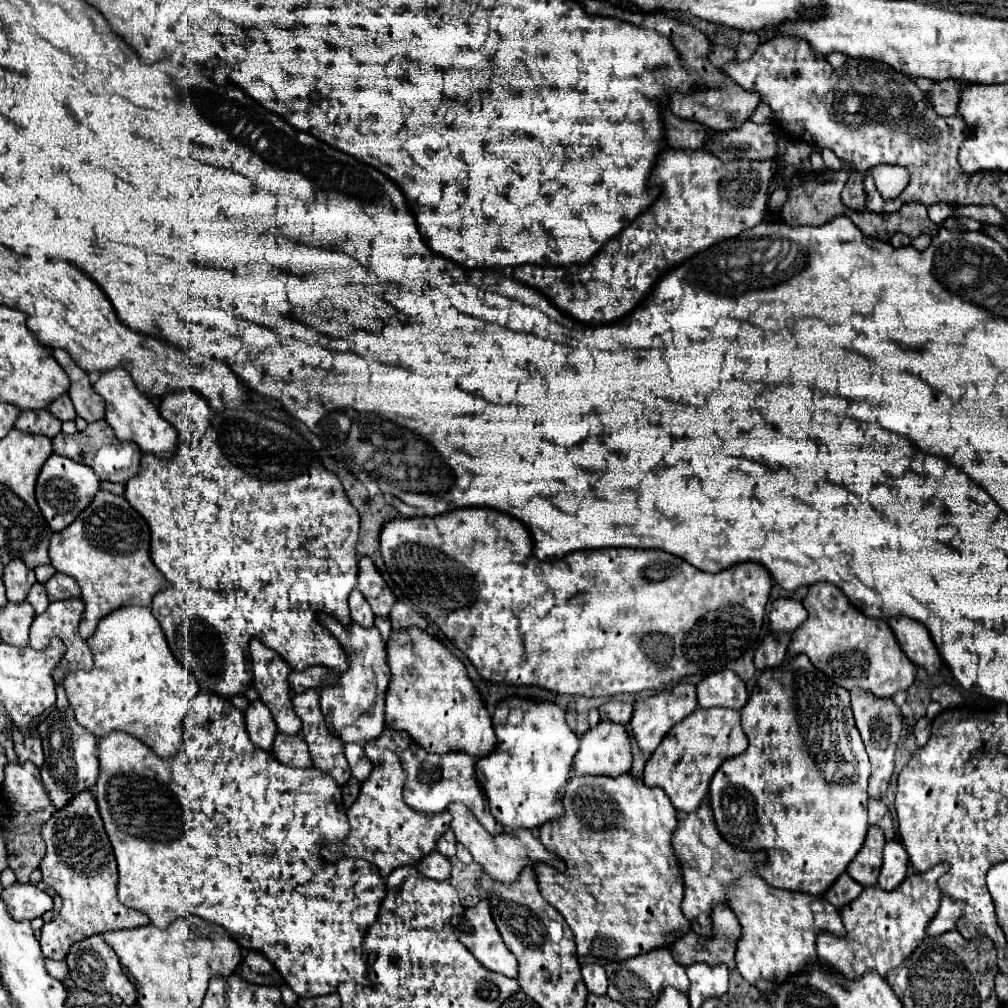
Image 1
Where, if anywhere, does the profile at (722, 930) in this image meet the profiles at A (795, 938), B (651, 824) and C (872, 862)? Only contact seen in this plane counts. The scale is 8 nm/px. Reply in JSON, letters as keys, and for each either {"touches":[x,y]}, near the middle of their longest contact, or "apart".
{"A":{"touches":[741,932]},"B":{"touches":[678,939]},"C":"apart"}

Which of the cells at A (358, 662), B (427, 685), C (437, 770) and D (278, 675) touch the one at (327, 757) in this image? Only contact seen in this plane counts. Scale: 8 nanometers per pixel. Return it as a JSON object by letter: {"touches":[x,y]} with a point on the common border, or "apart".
{"A":{"touches":[328,724]},"B":"apart","C":"apart","D":{"touches":[296,714]}}

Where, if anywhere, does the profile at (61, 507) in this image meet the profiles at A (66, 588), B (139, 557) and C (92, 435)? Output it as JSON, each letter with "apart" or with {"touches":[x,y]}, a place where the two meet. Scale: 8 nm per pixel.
{"A":"apart","B":{"touches":[78,514]},"C":{"touches":[80,462]}}

